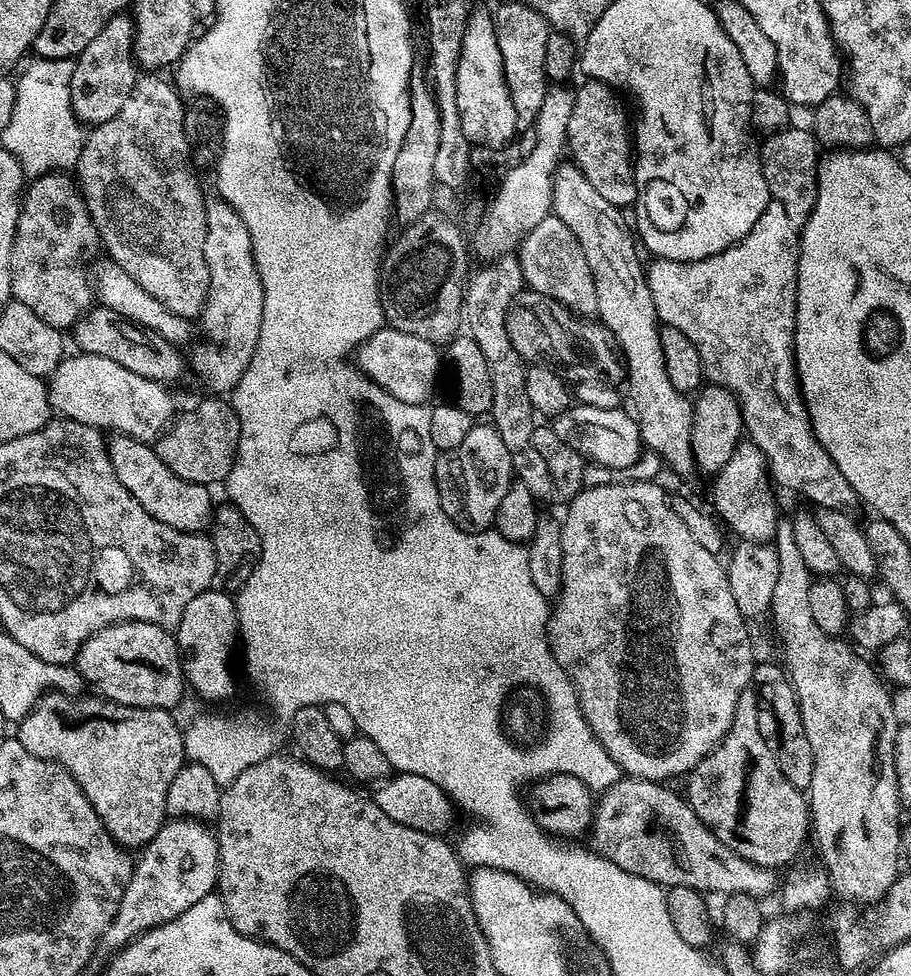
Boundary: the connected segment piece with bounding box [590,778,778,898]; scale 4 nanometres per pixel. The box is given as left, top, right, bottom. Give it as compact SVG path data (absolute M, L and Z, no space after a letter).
M621 778L616 783L603 789L604 796L595 801L592 814L590 836L596 843L595 851L605 856L610 863L626 870L635 876L641 876L659 884L665 889L686 886L695 892L724 892L723 894L746 894L757 898L764 898L767 892L777 891L778 876L771 868L759 868L744 860L734 850L724 845L710 829L704 825L688 805L687 799L676 792L671 792L668 786L655 780L641 780L639 778Z

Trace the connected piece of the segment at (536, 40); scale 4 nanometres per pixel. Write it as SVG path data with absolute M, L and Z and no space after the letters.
M530 3L504 4L494 12L498 47L502 54L506 86L514 104L519 127L531 129L536 123L542 102L550 87L546 66L546 46L550 31L550 20Z

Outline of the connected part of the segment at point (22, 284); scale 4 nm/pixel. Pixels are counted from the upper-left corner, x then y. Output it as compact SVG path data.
M60 170L35 177L23 193L20 217L16 223L16 237L12 243L10 271L13 297L30 306L30 310L34 310L34 314L38 314L42 322L61 330L71 329L94 304L94 288L90 283L89 273L88 276L84 273L84 251L92 243L97 243L97 240L97 230L92 225L92 216L84 197L80 195L77 181Z

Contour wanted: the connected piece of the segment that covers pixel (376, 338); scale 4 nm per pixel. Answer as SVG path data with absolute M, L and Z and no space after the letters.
M385 326L360 345L358 367L394 398L407 404L424 404L436 388L436 375L442 372L442 356L436 352L439 352L437 345L426 338Z

